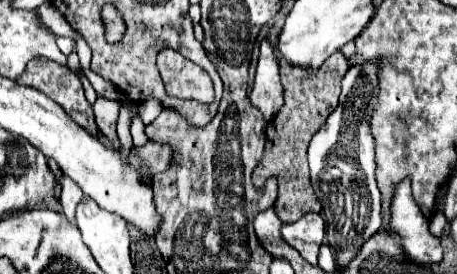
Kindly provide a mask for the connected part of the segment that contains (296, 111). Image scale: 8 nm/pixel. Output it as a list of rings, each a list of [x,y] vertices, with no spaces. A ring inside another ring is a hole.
[[[336,51],[318,71],[302,71],[300,67],[290,67],[280,61],[280,77],[284,85],[284,105],[274,115],[274,119],[266,127],[266,141],[270,149],[270,173],[278,179],[278,197],[274,203],[274,211],[282,223],[294,223],[306,213],[320,213],[322,205],[312,191],[310,173],[306,163],[306,147],[318,131],[318,127],[326,121],[330,111],[338,105],[340,97],[340,81],[348,71],[348,59]]]

